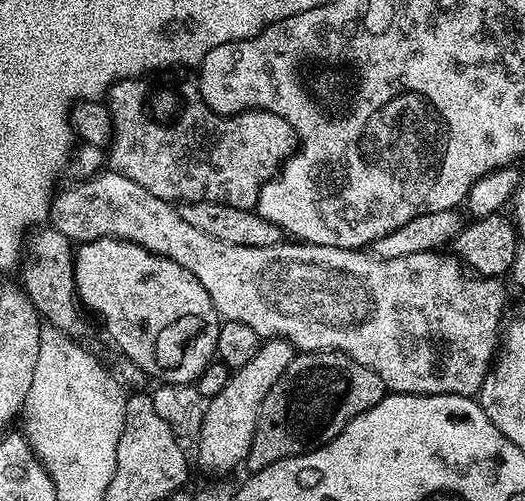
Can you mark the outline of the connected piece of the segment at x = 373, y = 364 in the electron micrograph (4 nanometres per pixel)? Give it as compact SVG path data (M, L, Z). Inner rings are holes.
M104 169L92 179L76 182L75 187L68 191L60 190L51 200L50 226L56 227L72 244L88 243L94 239L124 239L130 243L141 245L153 255L164 255L177 265L189 269L205 285L205 293L213 301L223 319L241 321L249 325L249 329L256 331L264 340L285 339L292 347L300 352L308 351L342 351L344 355L353 357L361 365L371 367L377 377L386 385L388 392L401 395L470 395L478 396L485 377L493 366L497 348L501 342L501 328L505 323L503 310L507 307L507 291L502 287L500 280L495 277L476 277L469 273L468 268L454 254L444 253L442 250L426 251L425 253L409 253L409 257L389 257L377 259L374 255L363 249L350 251L340 247L322 247L316 243L302 241L284 241L275 247L253 249L245 245L229 245L225 241L217 241L217 237L209 237L209 233L201 233L201 229L193 229L193 225L181 221L178 210L172 204L165 202L161 197L153 197L149 189L141 189L137 181L129 181L129 177L121 177L115 171Z

